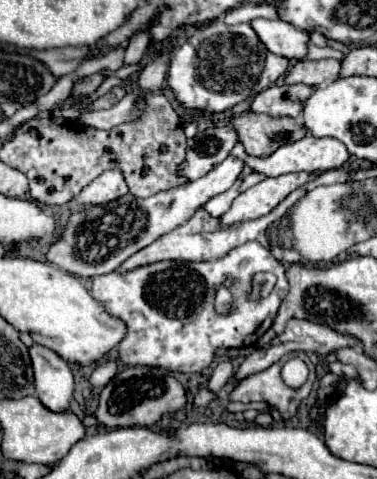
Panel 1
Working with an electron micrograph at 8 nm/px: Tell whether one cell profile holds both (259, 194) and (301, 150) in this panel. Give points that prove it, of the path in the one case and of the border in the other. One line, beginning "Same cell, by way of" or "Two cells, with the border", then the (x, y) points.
Two cells, with the border (265, 178), (276, 178), (290, 173), (301, 172), (310, 172), (318, 174)

